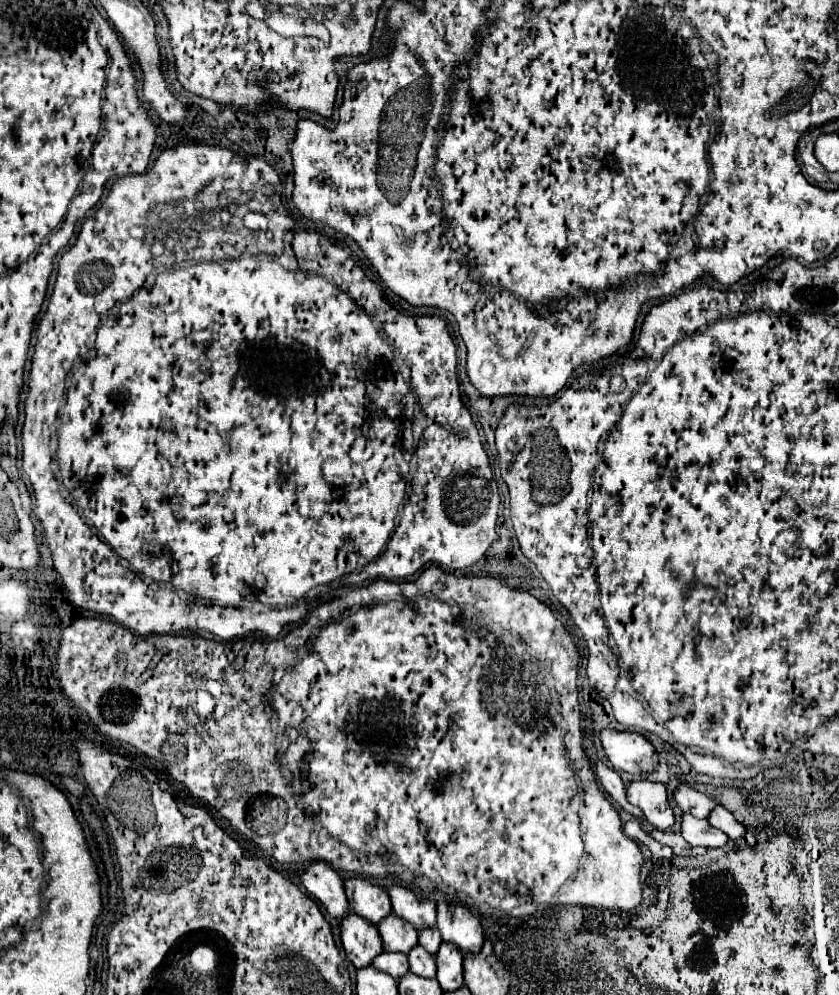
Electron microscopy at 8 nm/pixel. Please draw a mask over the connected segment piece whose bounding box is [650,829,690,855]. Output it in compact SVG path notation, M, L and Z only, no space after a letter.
M652 829L652 831L650 831L650 835L652 835L652 837L656 837L660 843L664 843L664 845L672 847L672 851L674 851L676 855L688 855L688 849L690 849L690 847L688 847L688 843L684 843L684 839L682 839L682 835L680 835L680 833Z

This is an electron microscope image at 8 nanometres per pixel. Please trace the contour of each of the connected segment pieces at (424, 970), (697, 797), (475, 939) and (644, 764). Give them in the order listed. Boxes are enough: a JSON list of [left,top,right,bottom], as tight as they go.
[[408,945,436,979],[672,785,716,819],[436,901,484,953],[600,727,658,777]]

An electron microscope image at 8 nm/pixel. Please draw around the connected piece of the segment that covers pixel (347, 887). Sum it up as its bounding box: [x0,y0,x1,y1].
[344,877,392,925]

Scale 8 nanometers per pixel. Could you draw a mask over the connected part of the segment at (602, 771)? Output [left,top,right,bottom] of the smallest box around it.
[594,761,642,819]

